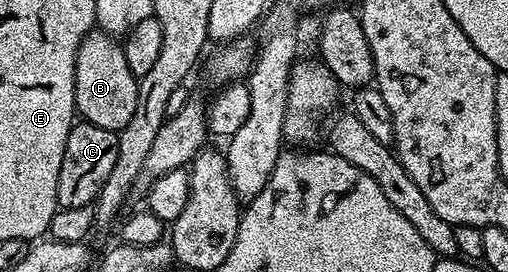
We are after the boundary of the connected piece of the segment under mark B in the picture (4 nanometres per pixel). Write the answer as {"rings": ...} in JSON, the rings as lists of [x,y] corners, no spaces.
{"rings":[[[94,28],[86,34],[79,44],[75,60],[76,113],[84,121],[120,132],[135,112],[138,81],[131,68],[127,68],[124,45],[114,35],[100,28]]]}

